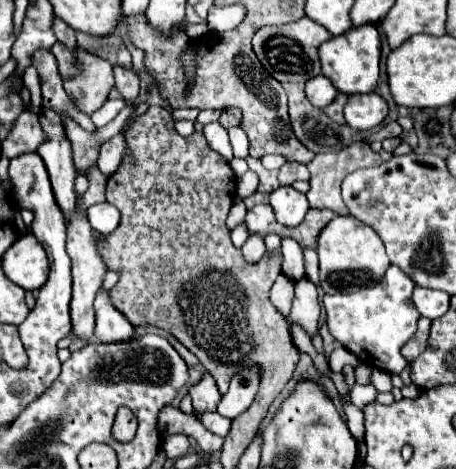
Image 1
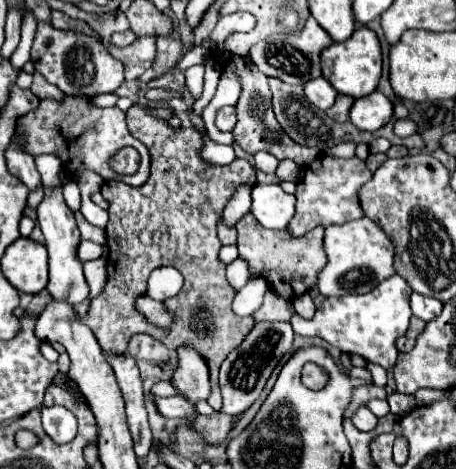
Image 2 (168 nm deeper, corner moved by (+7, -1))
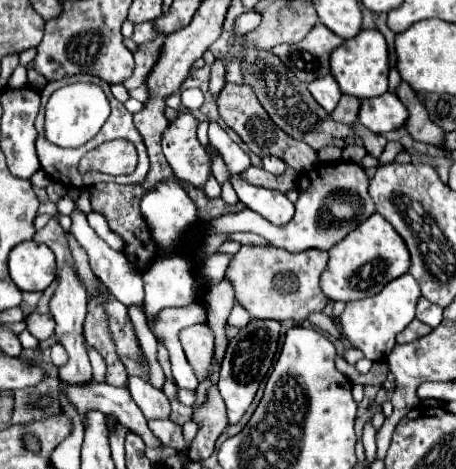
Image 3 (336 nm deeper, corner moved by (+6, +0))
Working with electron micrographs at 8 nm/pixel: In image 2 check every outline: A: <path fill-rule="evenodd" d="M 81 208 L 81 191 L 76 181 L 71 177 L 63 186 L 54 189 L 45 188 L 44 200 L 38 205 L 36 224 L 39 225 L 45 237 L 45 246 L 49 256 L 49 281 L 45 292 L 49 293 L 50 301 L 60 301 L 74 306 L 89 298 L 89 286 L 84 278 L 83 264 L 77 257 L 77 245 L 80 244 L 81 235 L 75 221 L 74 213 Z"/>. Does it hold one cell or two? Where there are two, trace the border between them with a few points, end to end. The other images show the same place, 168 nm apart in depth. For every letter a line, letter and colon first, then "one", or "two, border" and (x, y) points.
A: two, border (63, 186), (62, 198), (64, 203), (74, 212)

